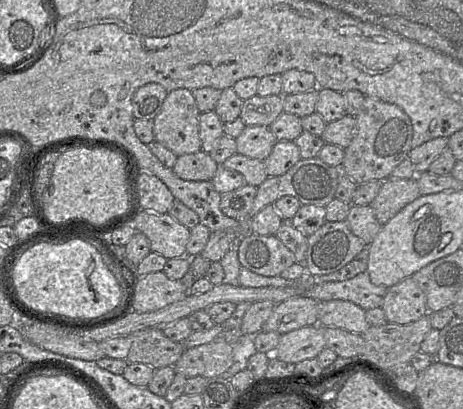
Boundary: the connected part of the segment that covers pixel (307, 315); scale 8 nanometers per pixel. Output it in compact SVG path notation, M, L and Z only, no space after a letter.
M295 296L275 304L262 330L284 334L292 330L316 325L319 322L319 303L309 296Z

